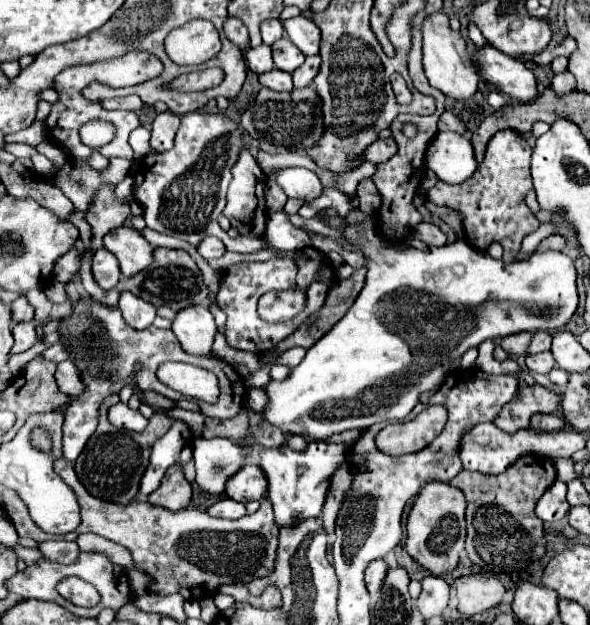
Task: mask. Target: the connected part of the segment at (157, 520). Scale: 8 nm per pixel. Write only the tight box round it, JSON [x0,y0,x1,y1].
[56,461,280,599]

